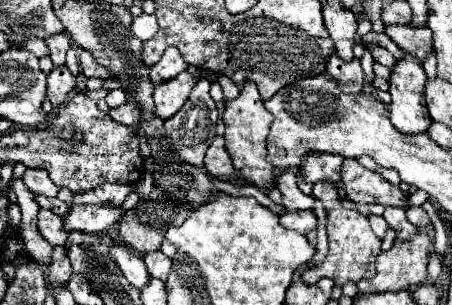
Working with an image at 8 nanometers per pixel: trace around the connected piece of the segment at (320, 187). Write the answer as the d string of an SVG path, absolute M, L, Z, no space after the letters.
M315 183L313 185L313 197L321 199L323 205L327 207L329 253L327 253L327 257L325 257L325 261L321 265L311 267L305 273L301 273L301 281L313 285L321 277L331 277L337 285L345 285L347 281L357 283L361 279L373 277L373 273L375 273L375 257L377 257L377 253L381 253L381 241L371 231L369 219L363 217L359 211L349 211L349 209L345 209L341 205L335 183Z

